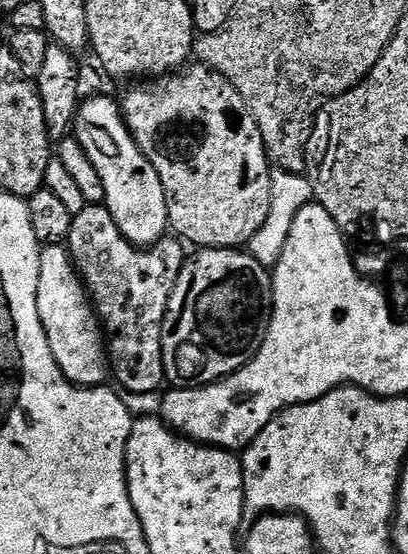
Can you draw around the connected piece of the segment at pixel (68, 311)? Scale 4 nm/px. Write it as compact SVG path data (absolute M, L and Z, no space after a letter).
M64 245L47 246L41 251L37 307L39 320L51 344L51 352L65 379L75 386L102 385L103 327L85 289L85 283Z

